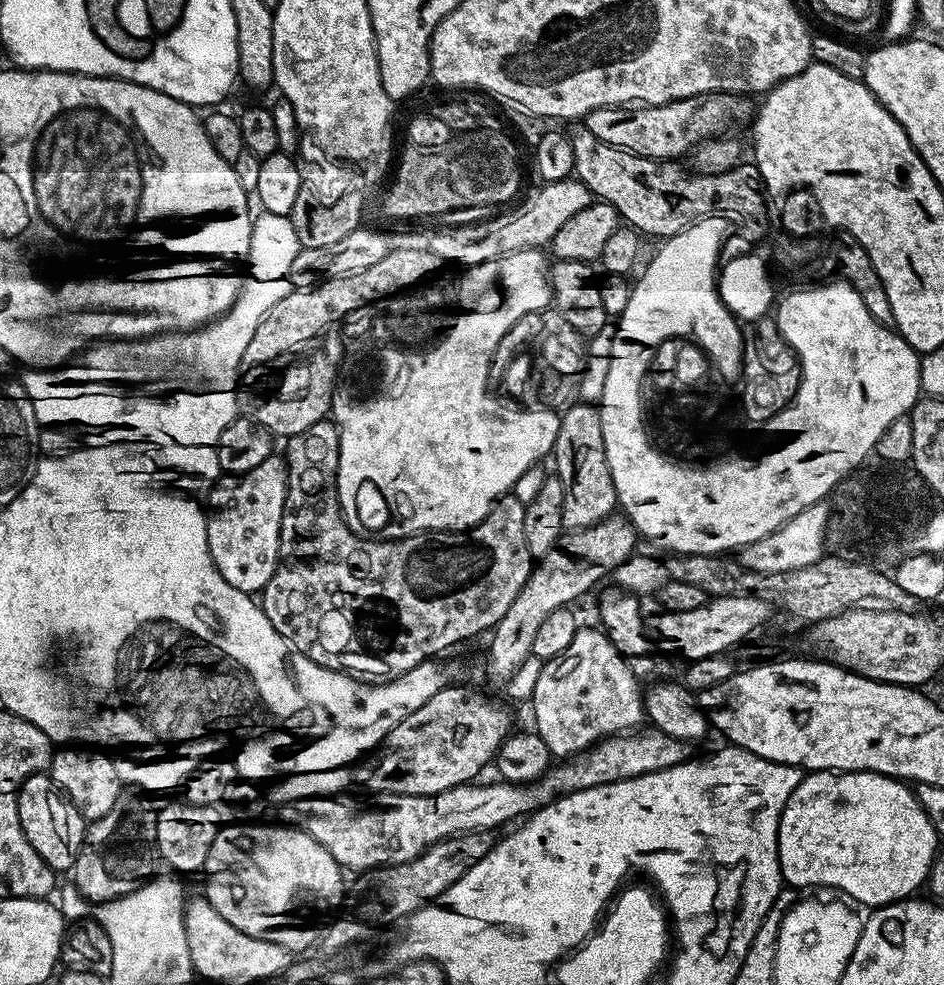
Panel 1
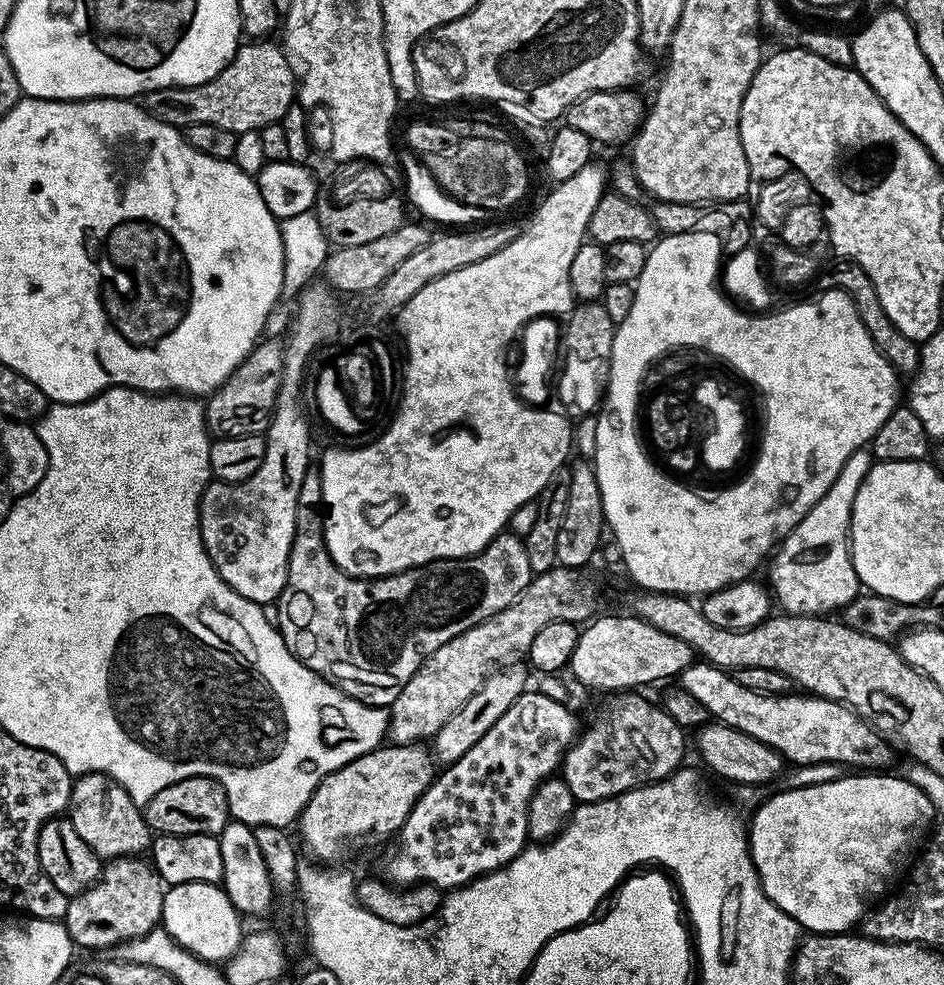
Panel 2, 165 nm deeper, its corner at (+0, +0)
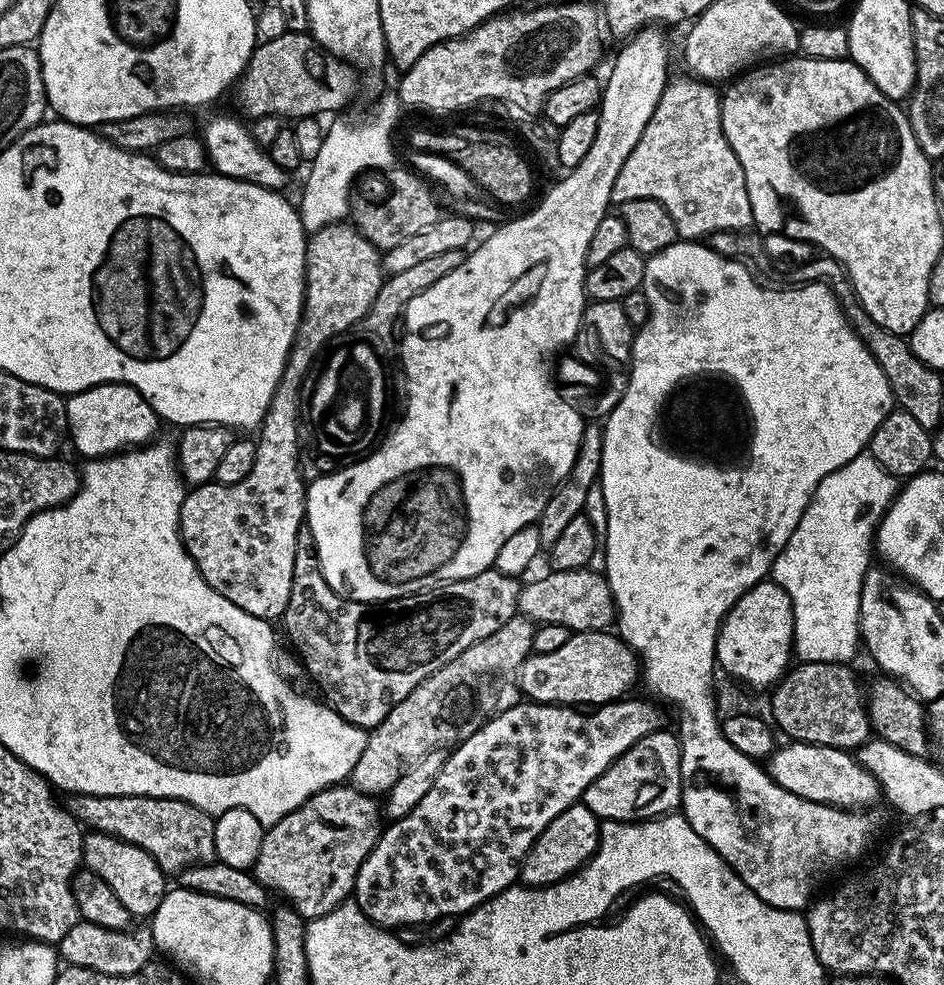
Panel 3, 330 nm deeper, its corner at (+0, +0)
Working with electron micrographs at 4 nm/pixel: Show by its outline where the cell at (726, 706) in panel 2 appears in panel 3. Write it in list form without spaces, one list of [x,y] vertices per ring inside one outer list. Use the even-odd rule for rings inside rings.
[[[621,698],[612,701],[611,704],[593,707],[589,711],[592,712],[589,716],[584,713],[587,711],[577,710],[572,706],[521,702],[483,724],[477,732],[470,734],[470,738],[460,741],[451,749],[448,760],[442,766],[434,786],[430,786],[426,798],[422,798],[422,802],[418,802],[418,806],[414,806],[414,810],[410,810],[410,814],[406,814],[401,820],[389,823],[381,831],[380,839],[377,840],[374,850],[370,850],[370,854],[362,862],[356,875],[354,889],[354,903],[360,907],[362,914],[366,914],[366,918],[370,918],[370,922],[374,922],[379,928],[401,930],[400,928],[412,928],[415,924],[432,924],[435,920],[442,919],[443,916],[453,916],[453,918],[465,916],[467,912],[474,911],[482,902],[513,887],[520,878],[520,864],[526,858],[530,846],[534,846],[538,834],[542,834],[542,830],[546,830],[546,826],[550,826],[550,822],[554,822],[554,818],[558,818],[558,814],[562,814],[562,810],[578,803],[583,797],[586,786],[590,786],[590,782],[597,780],[619,756],[626,750],[630,750],[630,746],[634,746],[634,742],[646,738],[646,734],[661,731],[663,724],[660,723],[663,722],[664,716],[655,708],[657,705],[655,703],[647,704],[644,700],[632,699]]]

